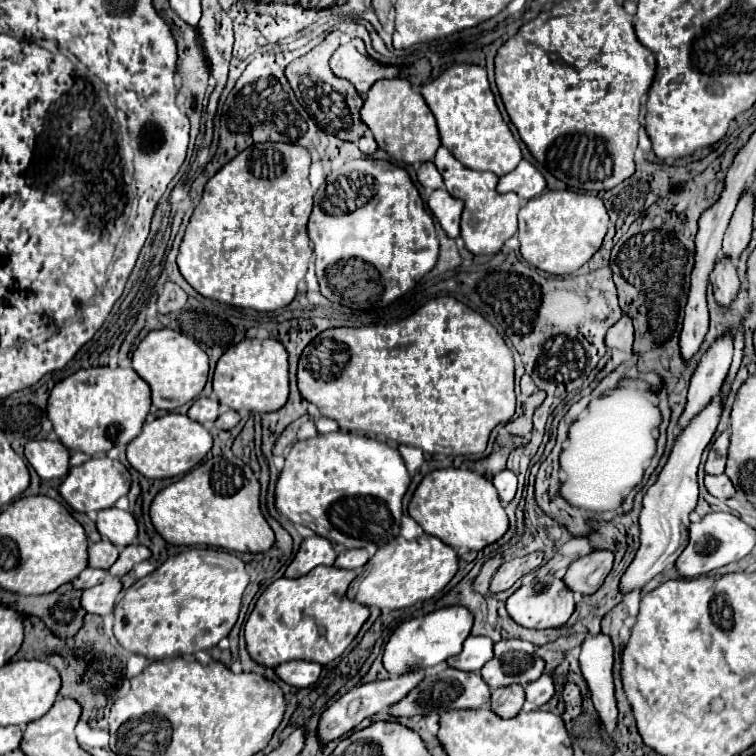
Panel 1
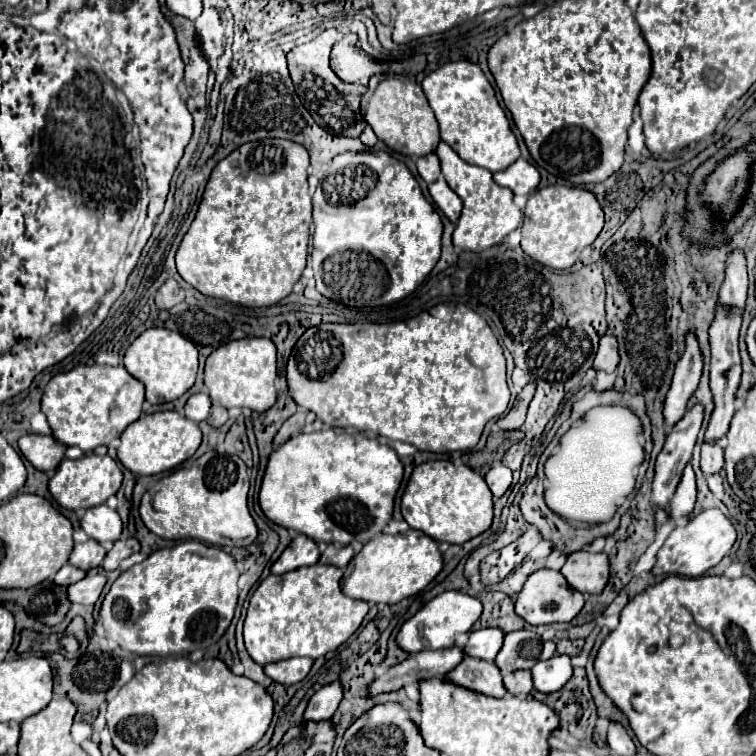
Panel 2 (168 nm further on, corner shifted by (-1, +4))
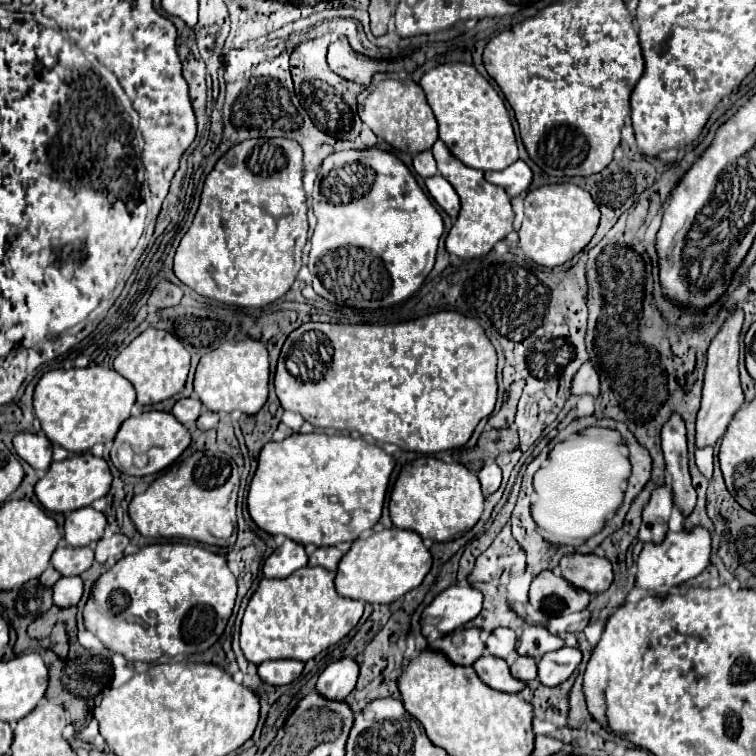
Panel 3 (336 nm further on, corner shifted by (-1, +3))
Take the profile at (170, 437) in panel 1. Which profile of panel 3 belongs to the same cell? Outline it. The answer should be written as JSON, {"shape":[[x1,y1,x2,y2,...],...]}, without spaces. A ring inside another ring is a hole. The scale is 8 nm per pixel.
{"shape":[[148,411,138,417,130,417,122,423,112,443,110,459,122,473,144,477,172,465,186,451,188,445,190,445,190,431,172,413]]}

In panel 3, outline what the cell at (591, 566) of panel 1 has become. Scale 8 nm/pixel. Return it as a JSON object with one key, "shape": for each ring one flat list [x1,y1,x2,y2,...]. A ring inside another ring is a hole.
{"shape":[[570,553,560,559,562,577,592,595,606,591,612,585,612,565,606,557,598,557,594,553]]}

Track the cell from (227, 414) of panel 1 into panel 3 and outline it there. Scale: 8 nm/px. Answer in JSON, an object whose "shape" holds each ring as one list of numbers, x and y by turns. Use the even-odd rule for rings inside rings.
{"shape":[[204,409,202,415,198,417,198,429,212,429,212,427,218,425,218,421,220,421,218,413,212,413,212,411]]}

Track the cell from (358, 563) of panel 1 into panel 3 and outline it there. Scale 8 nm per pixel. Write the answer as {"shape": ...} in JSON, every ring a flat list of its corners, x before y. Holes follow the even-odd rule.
{"shape":[[318,547,312,553,310,563,312,565,320,565,320,567,324,567,328,571,336,571,340,559,342,559,342,551,338,551,336,547]]}

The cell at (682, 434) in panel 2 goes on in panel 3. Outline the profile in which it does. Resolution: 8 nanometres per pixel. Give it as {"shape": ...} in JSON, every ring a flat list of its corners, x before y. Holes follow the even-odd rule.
{"shape":[[668,483,654,489,650,495,650,501,642,509,642,527,638,539,648,543,660,543,668,531,668,519,674,507,674,493]]}

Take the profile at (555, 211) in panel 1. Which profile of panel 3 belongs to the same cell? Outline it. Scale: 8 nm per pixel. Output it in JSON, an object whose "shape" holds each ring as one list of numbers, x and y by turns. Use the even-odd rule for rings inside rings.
{"shape":[[544,185,534,191,528,191,524,199,524,221,520,227,520,245,534,263,544,267,558,267,578,255,594,237,600,211,588,191,578,185]]}

